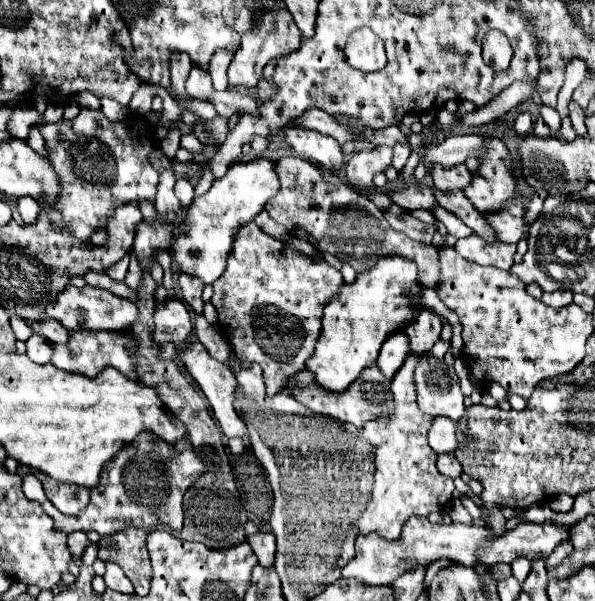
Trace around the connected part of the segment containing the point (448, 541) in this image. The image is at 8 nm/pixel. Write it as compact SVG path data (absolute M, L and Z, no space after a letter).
M411 517L403 525L405 533L395 539L387 541L377 533L359 535L355 541L357 555L343 567L343 577L355 577L365 581L367 585L391 585L401 573L413 571L417 567L425 567L437 559L451 559L453 563L461 563L467 567L475 567L479 563L491 567L495 563L511 563L517 557L527 557L529 561L541 559L543 555L549 555L555 545L559 545L563 539L567 539L567 527L557 527L551 521L537 525L537 523L519 523L511 531L495 533L489 527L475 527L475 525L437 525L431 523L425 517Z

